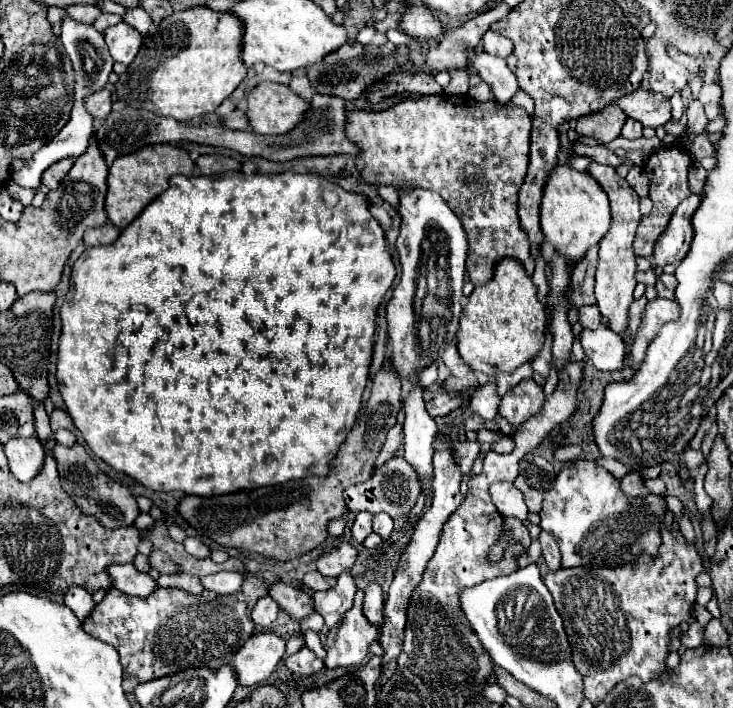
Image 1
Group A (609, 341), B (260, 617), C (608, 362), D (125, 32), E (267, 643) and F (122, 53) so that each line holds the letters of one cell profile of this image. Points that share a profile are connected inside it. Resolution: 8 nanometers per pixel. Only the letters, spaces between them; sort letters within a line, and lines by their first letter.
A C
B
D F
E

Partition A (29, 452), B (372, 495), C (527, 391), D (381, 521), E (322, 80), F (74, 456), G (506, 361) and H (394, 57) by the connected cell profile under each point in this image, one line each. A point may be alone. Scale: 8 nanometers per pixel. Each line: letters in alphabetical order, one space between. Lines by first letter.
A
B
C
D
E H
F
G

